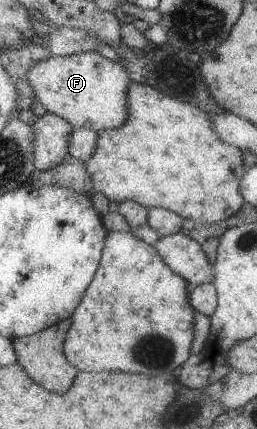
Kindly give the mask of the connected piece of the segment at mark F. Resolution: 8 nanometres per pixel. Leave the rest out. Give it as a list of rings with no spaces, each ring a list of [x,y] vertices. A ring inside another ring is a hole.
[[[81,52],[70,56],[52,56],[35,63],[27,75],[36,100],[46,112],[61,117],[73,128],[85,128],[97,133],[99,130],[118,128],[128,116],[126,93],[132,78],[123,69],[123,62],[112,62],[98,52]]]

